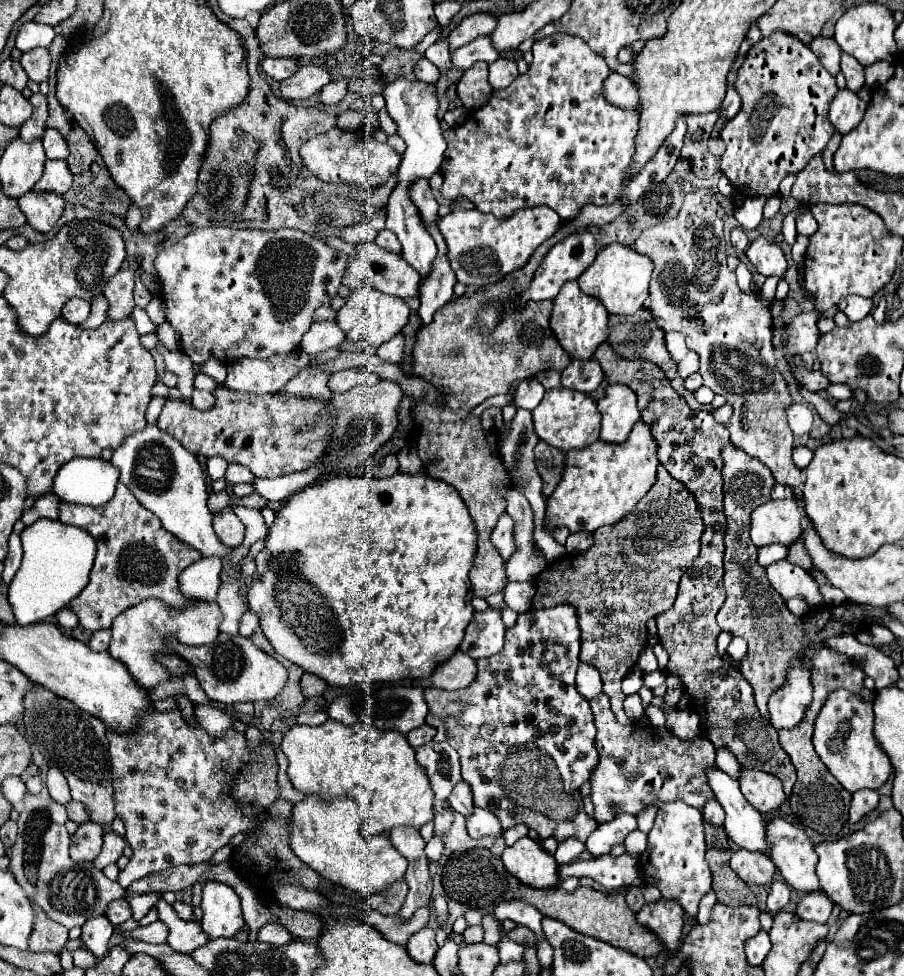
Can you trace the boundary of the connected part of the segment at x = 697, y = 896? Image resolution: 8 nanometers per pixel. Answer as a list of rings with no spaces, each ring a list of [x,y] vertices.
[[[665,802],[659,806],[655,824],[647,834],[647,852],[639,858],[645,884],[661,890],[663,898],[681,902],[687,914],[699,912],[699,902],[713,890],[711,872],[705,862],[705,834],[703,814],[683,802]]]

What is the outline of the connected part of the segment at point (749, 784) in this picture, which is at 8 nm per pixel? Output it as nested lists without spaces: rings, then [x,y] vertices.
[[[741,768],[739,786],[741,786],[743,796],[749,800],[749,804],[763,812],[777,810],[781,806],[781,802],[785,800],[781,780],[777,780],[775,776],[771,776],[767,772],[761,772],[761,770]]]

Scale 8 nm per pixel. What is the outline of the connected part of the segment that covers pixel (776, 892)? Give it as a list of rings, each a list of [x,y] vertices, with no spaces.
[[[773,882],[771,884],[771,890],[769,890],[769,896],[767,896],[767,908],[771,914],[777,914],[781,912],[789,902],[789,886],[785,882]]]

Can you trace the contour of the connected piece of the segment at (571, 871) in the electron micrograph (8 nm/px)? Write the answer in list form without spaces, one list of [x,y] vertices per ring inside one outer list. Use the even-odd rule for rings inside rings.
[[[607,854],[585,862],[583,860],[571,862],[567,866],[561,866],[559,870],[559,880],[565,880],[567,876],[589,876],[609,890],[643,884],[639,876],[639,862],[629,854],[617,856],[617,858]]]

